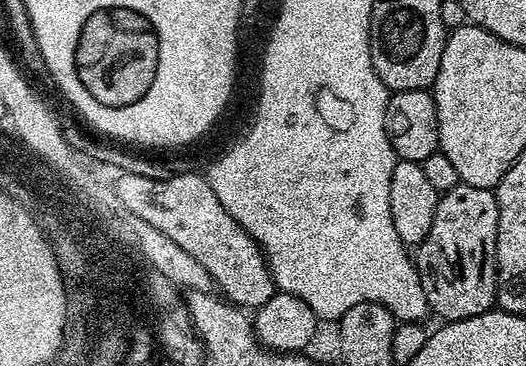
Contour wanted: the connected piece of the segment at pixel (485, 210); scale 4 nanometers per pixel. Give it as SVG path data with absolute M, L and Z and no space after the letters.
M459 184L438 199L428 236L416 247L416 265L431 311L446 322L491 313L498 297L498 195Z

